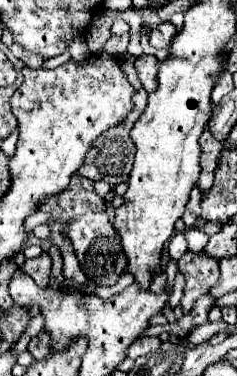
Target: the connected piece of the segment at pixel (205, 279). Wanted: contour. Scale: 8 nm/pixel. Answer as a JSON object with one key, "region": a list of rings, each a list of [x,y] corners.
{"region":[[[186,251],[178,261],[178,267],[186,277],[180,307],[182,307],[182,313],[188,313],[192,309],[192,301],[196,301],[198,295],[208,293],[212,285],[216,285],[220,277],[220,265],[216,257],[210,257],[204,251],[202,253]]]}

